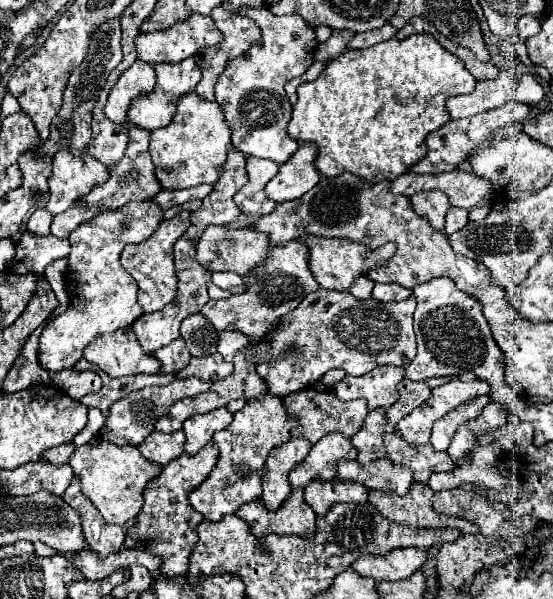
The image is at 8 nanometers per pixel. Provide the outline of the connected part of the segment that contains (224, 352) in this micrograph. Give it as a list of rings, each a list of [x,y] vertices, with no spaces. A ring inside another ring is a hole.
[[[224,330],[224,332],[219,332],[218,336],[217,351],[227,362],[231,361],[232,357],[239,350],[245,348],[250,343],[249,338],[237,330]]]

